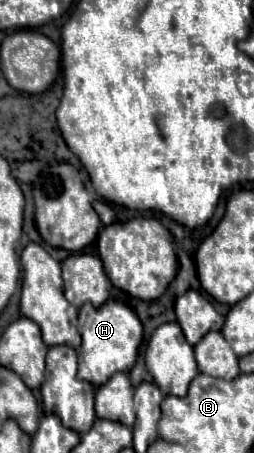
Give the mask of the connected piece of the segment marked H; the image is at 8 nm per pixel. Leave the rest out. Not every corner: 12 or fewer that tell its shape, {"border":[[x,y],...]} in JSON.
{"border":[[124,303],[83,305],[78,377],[128,373],[143,342]]}

